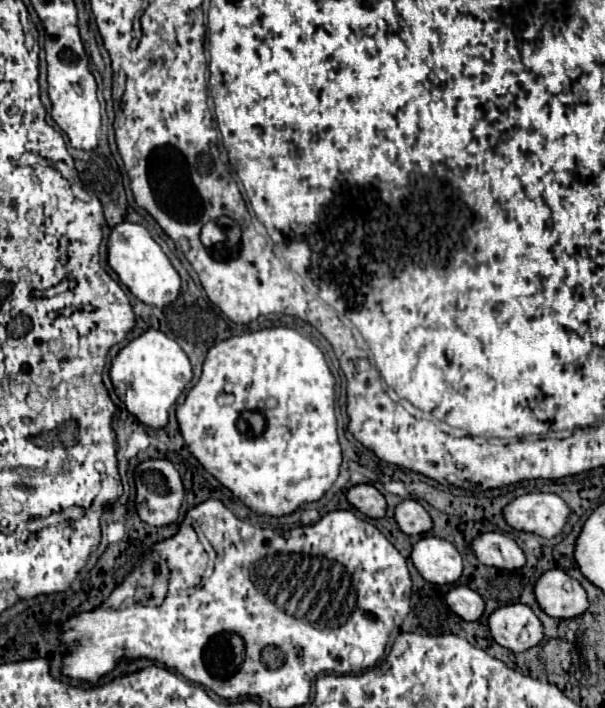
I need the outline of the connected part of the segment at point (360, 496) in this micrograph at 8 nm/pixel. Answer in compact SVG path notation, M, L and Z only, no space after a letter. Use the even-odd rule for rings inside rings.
M357 484L349 488L347 500L369 518L383 518L387 510L387 502L383 494L373 484Z

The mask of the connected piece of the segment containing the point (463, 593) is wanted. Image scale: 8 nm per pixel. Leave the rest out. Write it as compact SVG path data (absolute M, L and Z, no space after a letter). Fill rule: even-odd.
M455 586L453 590L449 590L449 594L445 596L449 608L463 620L473 622L479 620L485 612L485 602L483 598L471 590L469 586Z

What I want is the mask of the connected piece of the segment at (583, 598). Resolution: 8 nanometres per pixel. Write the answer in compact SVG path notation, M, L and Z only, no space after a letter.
M563 570L545 572L535 584L535 596L553 618L575 618L589 608L585 588Z

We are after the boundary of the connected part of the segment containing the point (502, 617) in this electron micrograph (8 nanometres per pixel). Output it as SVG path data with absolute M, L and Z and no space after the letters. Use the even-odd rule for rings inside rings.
M507 604L489 618L489 628L497 644L511 652L525 652L543 640L543 624L527 604Z

